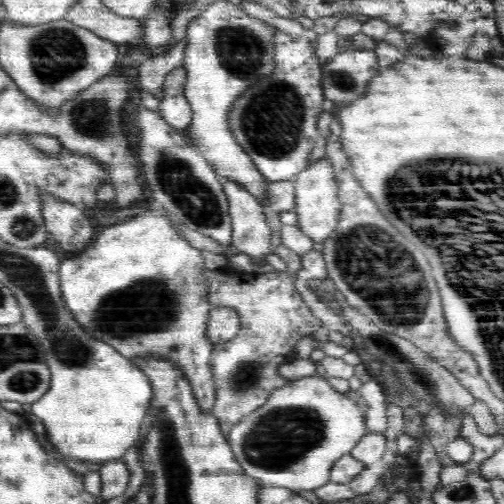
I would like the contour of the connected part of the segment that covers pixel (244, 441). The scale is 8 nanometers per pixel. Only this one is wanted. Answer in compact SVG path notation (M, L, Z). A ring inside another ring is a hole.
M316 373L297 380L286 380L282 386L276 387L260 408L247 414L232 427L227 443L244 474L254 478L258 484L283 486L296 492L315 491L331 481L332 467L336 461L343 454L351 452L366 433L366 408L362 408L350 394L338 392L328 382L327 374L320 376Z

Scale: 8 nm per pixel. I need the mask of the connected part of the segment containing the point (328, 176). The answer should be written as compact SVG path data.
M328 156L318 158L310 162L294 178L296 180L298 227L315 242L327 241L338 228L345 208L345 203L340 198L339 175L336 173L332 160Z

